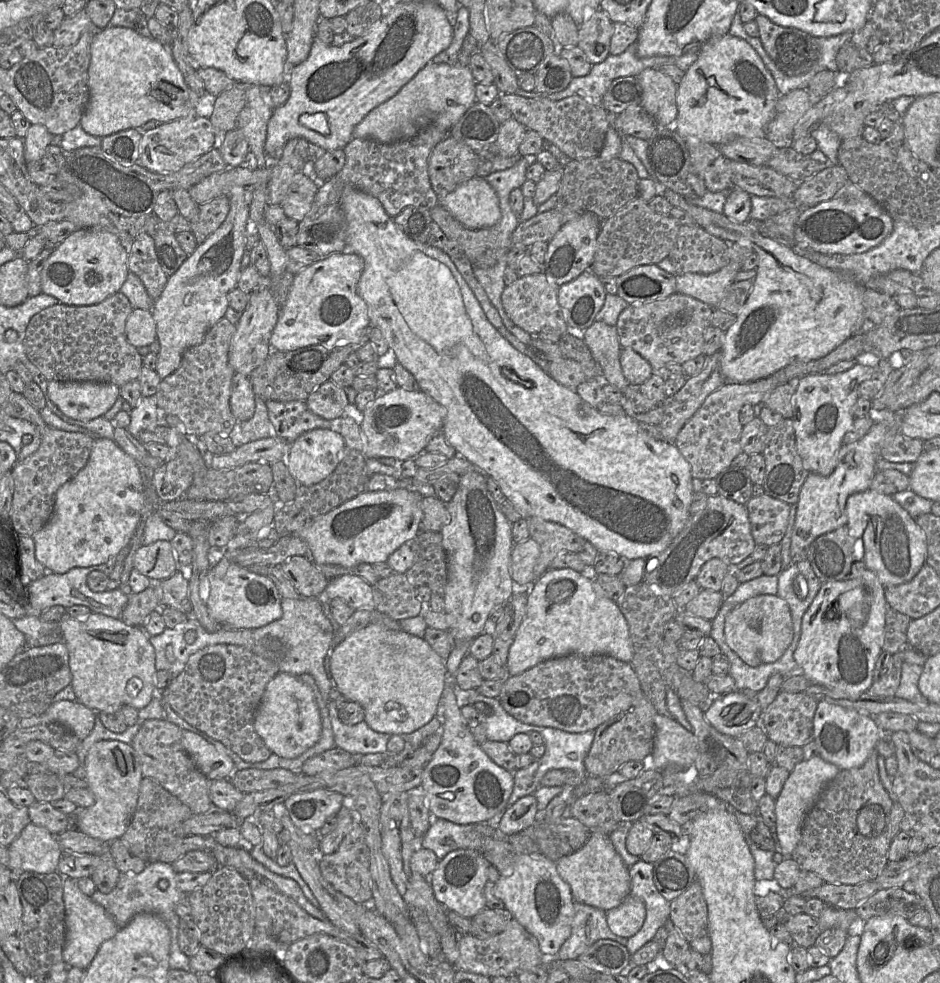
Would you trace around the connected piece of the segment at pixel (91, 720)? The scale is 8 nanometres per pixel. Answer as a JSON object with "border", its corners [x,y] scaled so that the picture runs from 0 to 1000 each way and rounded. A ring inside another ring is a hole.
{"border":[[[82,712],[57,713],[47,726],[54,733],[69,739],[85,753],[97,746],[102,731],[102,725]]]}

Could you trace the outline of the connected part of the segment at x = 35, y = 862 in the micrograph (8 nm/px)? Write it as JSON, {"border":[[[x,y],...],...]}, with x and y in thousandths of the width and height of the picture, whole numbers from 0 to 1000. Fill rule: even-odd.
{"border":[[[34,836],[7,863],[9,883],[14,890],[30,886],[44,889],[61,886],[62,877],[67,870],[61,850]]]}

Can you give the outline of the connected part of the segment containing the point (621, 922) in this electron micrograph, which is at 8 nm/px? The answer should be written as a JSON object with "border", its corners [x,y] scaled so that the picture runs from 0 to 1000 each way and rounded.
{"border":[[[668,909],[659,922],[645,928],[645,937],[651,949],[669,954],[682,945],[686,932],[685,919]]]}

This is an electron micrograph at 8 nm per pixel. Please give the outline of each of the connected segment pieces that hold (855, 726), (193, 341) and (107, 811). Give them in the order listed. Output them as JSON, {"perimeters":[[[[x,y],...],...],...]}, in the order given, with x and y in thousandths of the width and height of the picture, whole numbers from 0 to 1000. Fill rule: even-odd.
{"perimeters":[[[[871,713],[865,732],[865,753],[871,762],[871,769],[895,783],[917,779],[931,763],[932,757],[938,751],[939,745],[924,727],[905,720],[899,720],[880,713]]],[[[251,189],[245,194],[245,214],[236,229],[211,248],[178,288],[161,313],[170,349],[165,377],[171,386],[186,378],[197,357],[214,350],[222,335],[239,321],[243,298],[252,292],[262,254],[263,228],[269,189]]],[[[106,753],[95,762],[90,783],[90,793],[100,810],[100,818],[94,822],[84,822],[79,840],[99,852],[118,858],[132,848],[146,820],[152,791],[147,768],[138,757],[124,753]]]]}

